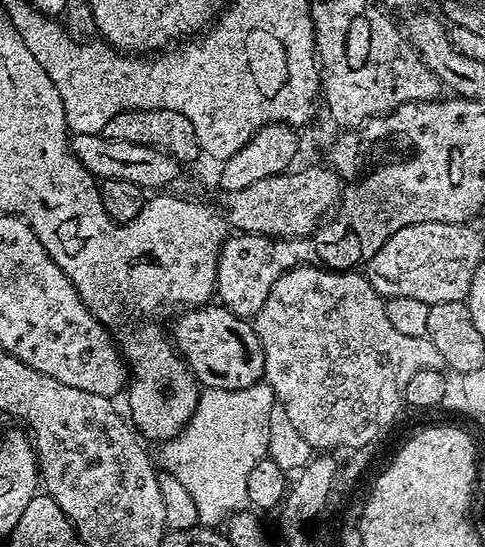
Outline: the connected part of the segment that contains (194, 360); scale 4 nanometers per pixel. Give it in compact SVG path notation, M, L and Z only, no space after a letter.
M209 302L181 311L170 336L177 352L188 362L205 389L234 391L264 380L264 351L255 327L245 317L235 316L219 302Z

